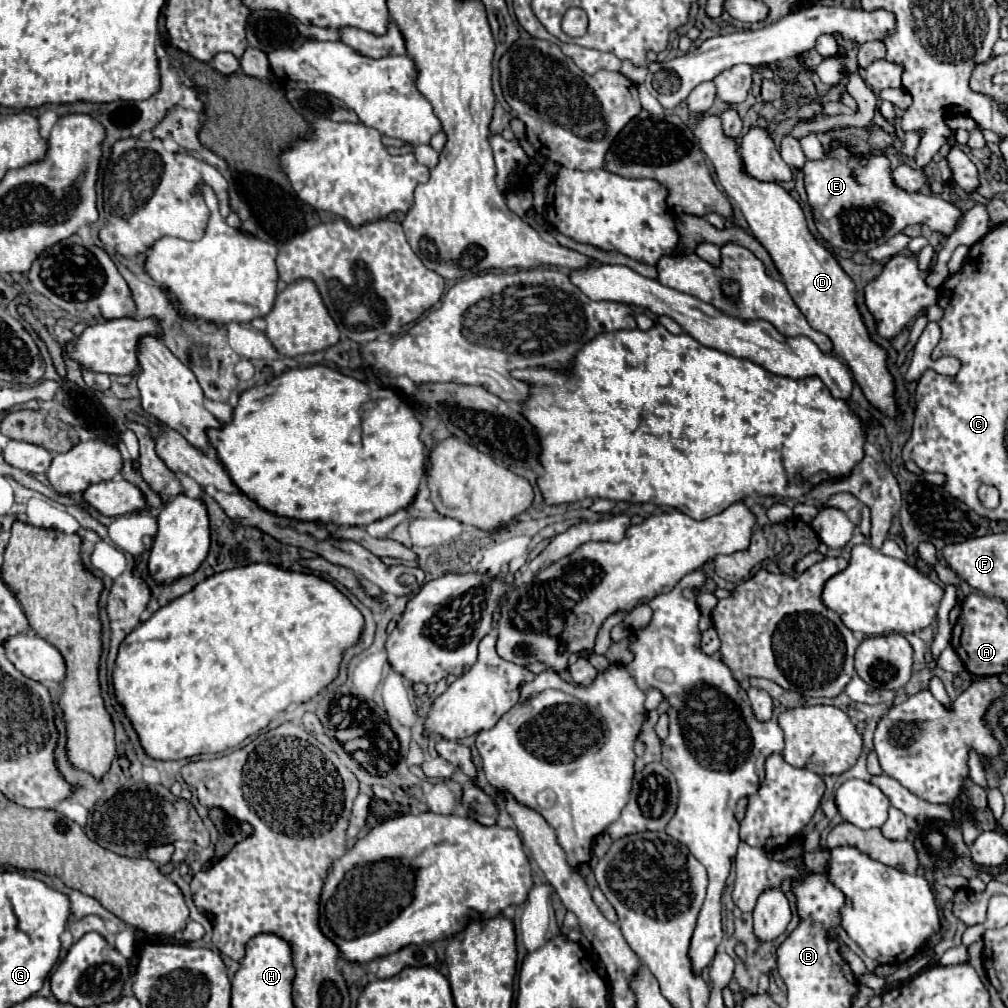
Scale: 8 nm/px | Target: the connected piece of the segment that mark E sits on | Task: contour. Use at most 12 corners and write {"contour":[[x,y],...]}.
{"contour":[[834,144],[802,168],[820,236],[868,252],[908,224],[950,236],[954,204],[894,188],[886,156]]}

